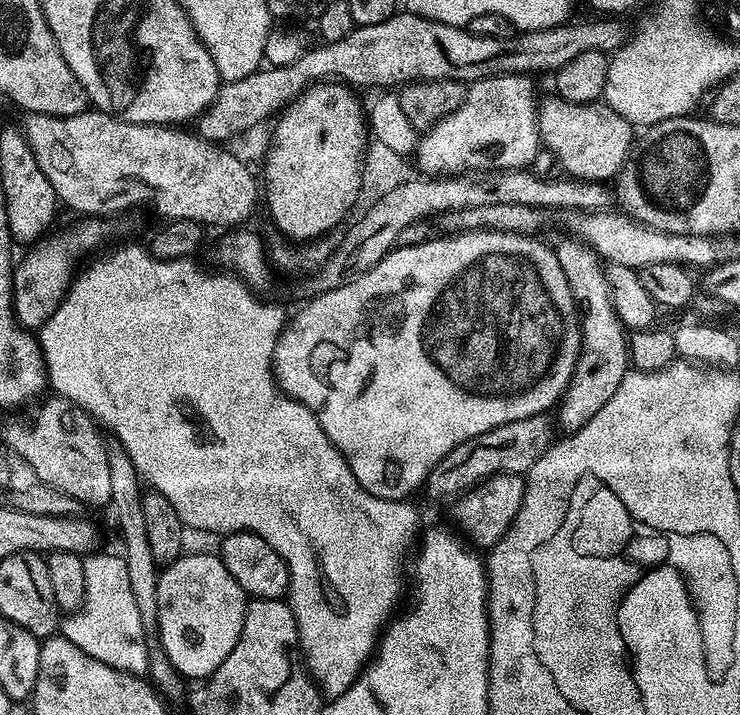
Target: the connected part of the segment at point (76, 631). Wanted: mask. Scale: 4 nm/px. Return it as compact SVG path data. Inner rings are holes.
M88 554L83 557L86 570L86 590L84 600L75 612L65 615L62 620L62 635L78 650L90 654L90 658L98 658L98 662L106 662L119 672L127 672L129 676L147 677L148 674L148 640L142 630L142 618L138 618L138 606L134 602L134 590L130 590L130 578L124 576L124 566L119 555L100 556Z

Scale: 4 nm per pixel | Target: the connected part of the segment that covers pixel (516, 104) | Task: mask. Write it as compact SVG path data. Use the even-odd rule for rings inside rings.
M505 74L477 80L467 85L462 106L442 118L419 137L414 159L428 178L456 178L461 174L491 172L505 168L528 168L536 153L541 151L540 127L536 124L538 99L532 93L527 75Z

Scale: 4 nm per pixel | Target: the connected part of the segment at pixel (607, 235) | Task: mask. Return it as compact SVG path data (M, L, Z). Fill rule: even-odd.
M572 210L567 213L568 224L575 235L583 240L601 261L618 266L630 266L639 269L650 266L654 262L663 264L682 264L693 269L707 269L717 263L716 248L711 239L706 236L687 236L686 234L670 234L648 228L645 224L637 224L631 216L623 211L595 210L583 212ZM696 267L696 268L695 268Z

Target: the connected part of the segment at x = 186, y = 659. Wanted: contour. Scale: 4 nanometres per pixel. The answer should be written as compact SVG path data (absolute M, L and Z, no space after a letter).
M206 554L183 555L167 565L158 578L158 630L160 645L170 662L180 671L181 676L189 681L200 680L211 676L222 662L226 662L226 654L234 650L238 642L238 634L242 634L242 622L248 609L249 597L245 596L242 586L234 582L234 574L226 570L219 555Z

